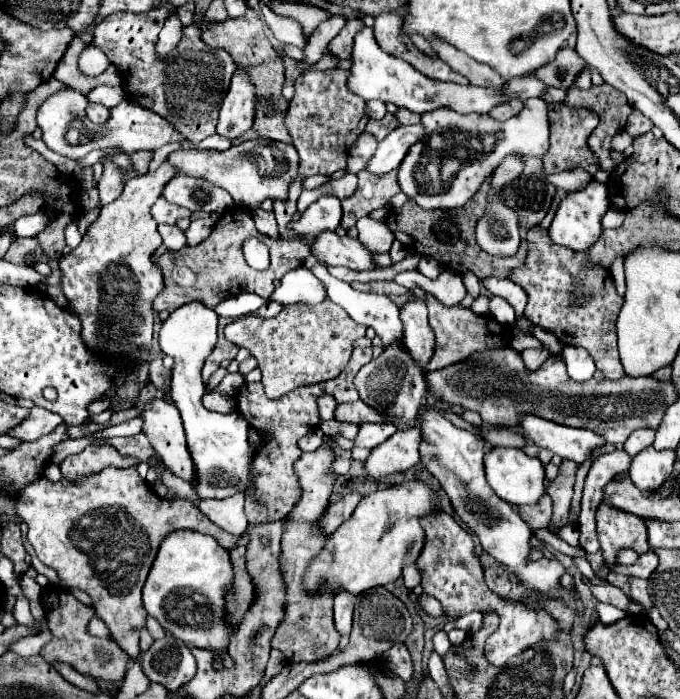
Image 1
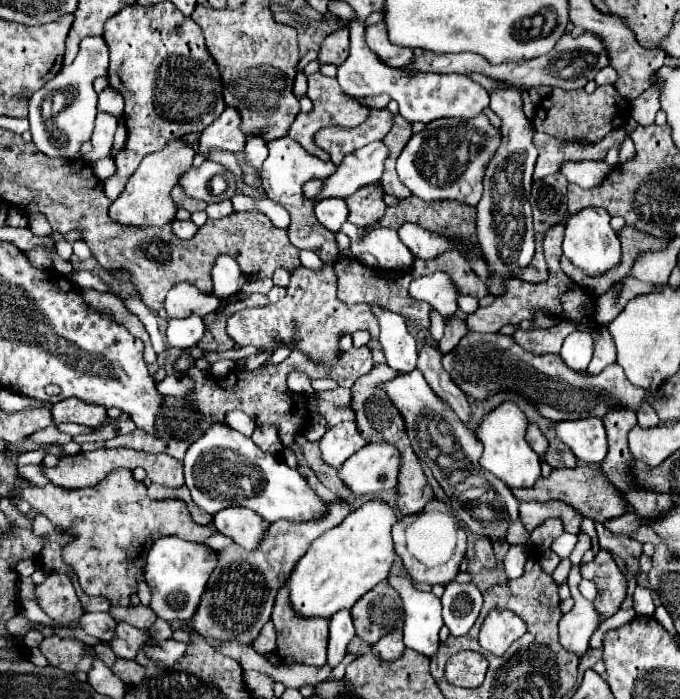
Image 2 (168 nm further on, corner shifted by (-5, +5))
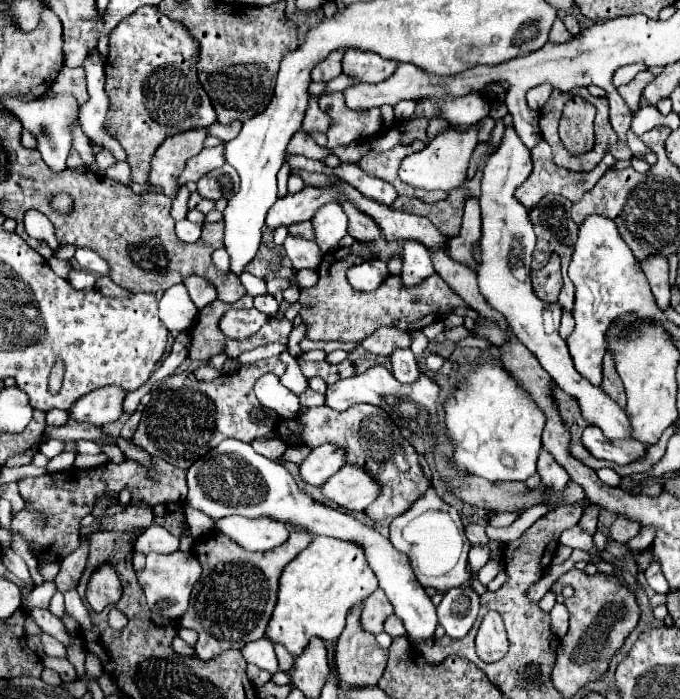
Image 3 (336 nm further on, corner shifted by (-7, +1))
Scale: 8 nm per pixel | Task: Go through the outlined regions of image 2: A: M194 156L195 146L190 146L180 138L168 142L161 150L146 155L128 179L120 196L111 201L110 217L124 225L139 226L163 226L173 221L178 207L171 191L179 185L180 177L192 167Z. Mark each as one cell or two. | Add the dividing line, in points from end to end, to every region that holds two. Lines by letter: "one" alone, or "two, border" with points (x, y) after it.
A: one

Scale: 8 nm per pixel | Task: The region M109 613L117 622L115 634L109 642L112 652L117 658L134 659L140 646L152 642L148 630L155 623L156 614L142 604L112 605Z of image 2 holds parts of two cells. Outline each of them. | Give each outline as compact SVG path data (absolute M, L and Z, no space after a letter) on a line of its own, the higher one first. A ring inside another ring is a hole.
M129 604L127 607L112 605L109 613L117 623L125 622L126 624L130 624L130 626L145 630L149 630L150 626L157 619L153 610L142 604Z
M122 622L117 623L115 634L109 645L117 658L132 660L140 646L147 645L149 642L152 641L148 630L138 629Z

